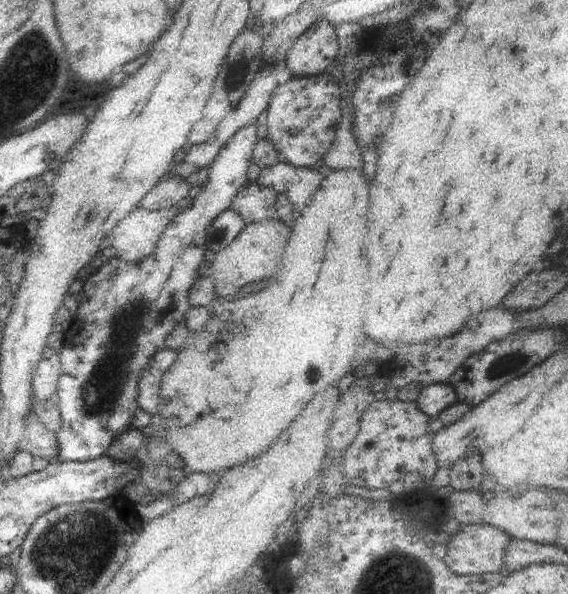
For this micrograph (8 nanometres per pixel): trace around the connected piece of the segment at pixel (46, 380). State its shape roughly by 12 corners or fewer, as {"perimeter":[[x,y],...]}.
{"perimeter":[[55,348],[32,374],[36,400],[56,395],[60,356]]}

